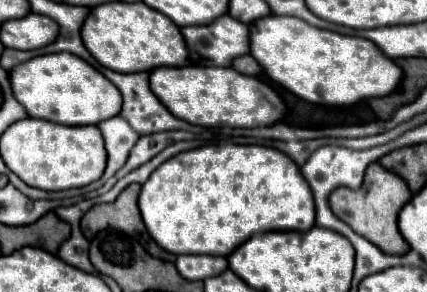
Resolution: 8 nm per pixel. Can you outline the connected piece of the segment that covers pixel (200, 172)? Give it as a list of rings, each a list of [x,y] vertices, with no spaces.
[[[226,143],[226,145],[204,145],[198,149],[190,149],[184,153],[178,153],[176,157],[168,159],[166,163],[162,163],[150,177],[148,181],[142,185],[140,191],[140,213],[142,219],[148,227],[148,233],[152,235],[152,239],[164,247],[170,253],[182,255],[182,253],[192,253],[192,255],[230,255],[238,245],[242,245],[244,241],[248,241],[252,235],[258,233],[266,233],[266,231],[308,231],[314,227],[314,219],[316,219],[316,209],[314,209],[314,197],[312,197],[312,189],[310,185],[304,181],[300,167],[282,151],[274,149],[274,147],[264,147],[264,145],[234,145],[234,143]]]

